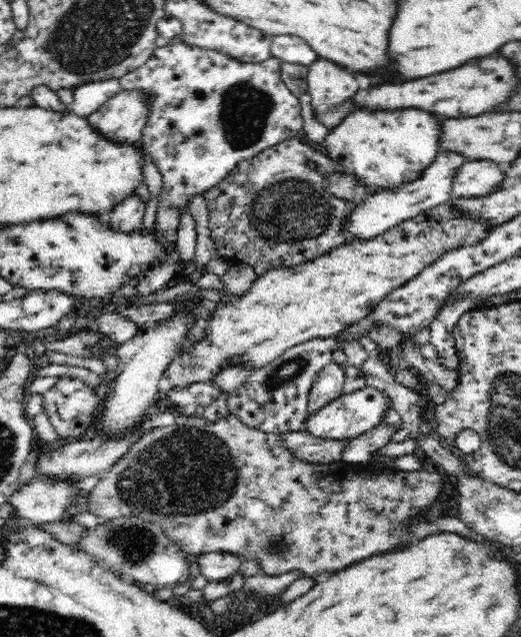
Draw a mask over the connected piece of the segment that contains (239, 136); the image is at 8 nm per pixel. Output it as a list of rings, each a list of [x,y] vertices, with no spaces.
[[[173,42],[163,48],[154,48],[153,55],[141,66],[120,77],[122,89],[137,89],[152,97],[150,114],[140,136],[141,146],[151,155],[162,174],[162,187],[157,200],[155,228],[157,244],[161,246],[160,263],[148,268],[139,277],[136,289],[139,297],[149,297],[171,285],[170,281],[180,264],[177,253],[177,232],[182,216],[181,208],[188,209],[192,199],[202,196],[215,187],[237,163],[251,159],[259,151],[267,149],[291,137],[298,136],[304,126],[301,106],[297,96],[279,78],[281,62],[271,56],[261,63],[241,63],[217,51],[185,46]]]

